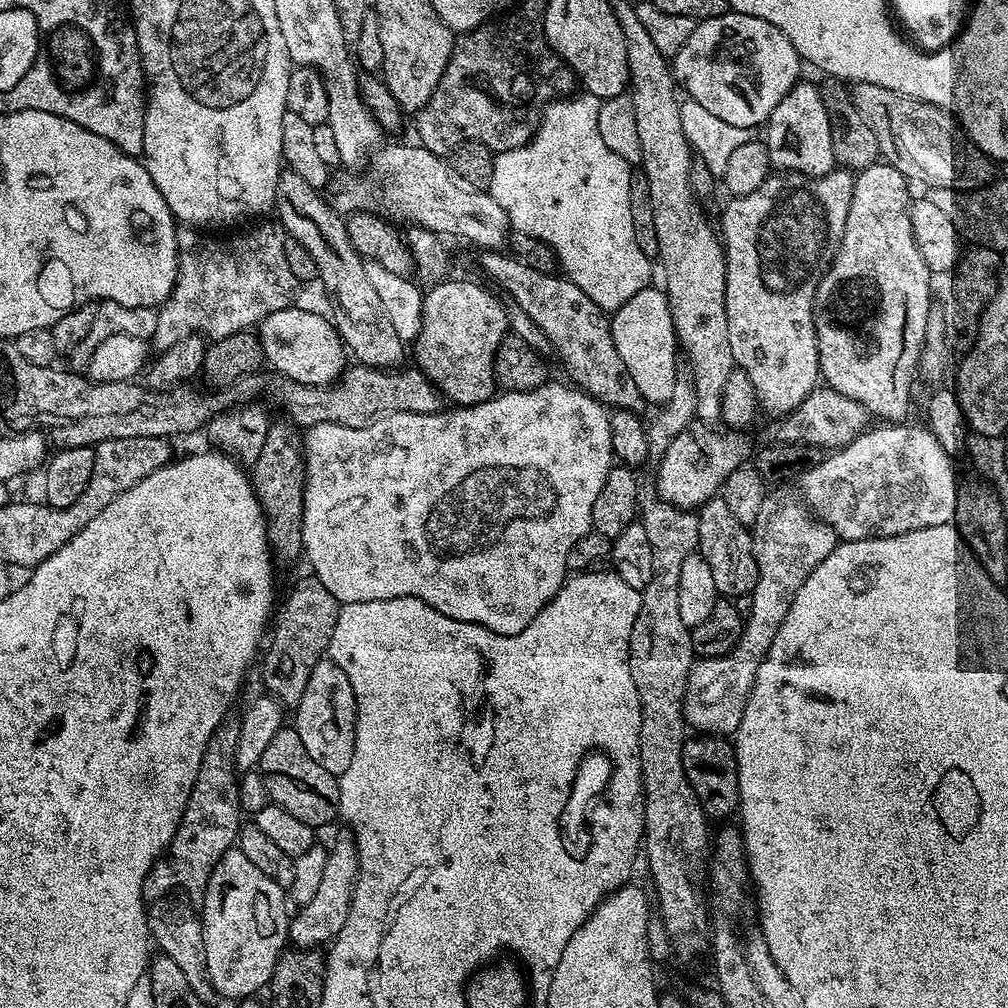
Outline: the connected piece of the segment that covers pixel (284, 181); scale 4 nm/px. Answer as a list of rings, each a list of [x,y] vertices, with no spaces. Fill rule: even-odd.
[[[285,167],[276,187],[274,212],[275,215],[280,215],[278,223],[291,239],[298,240],[302,246],[306,246],[306,250],[310,250],[310,258],[314,258],[316,263],[319,283],[324,283],[325,290],[332,295],[332,300],[336,303],[336,312],[340,317],[335,317],[334,323],[340,333],[340,339],[344,341],[345,349],[351,355],[353,352],[357,356],[355,359],[368,368],[395,370],[405,363],[406,342],[398,338],[394,325],[390,323],[390,317],[386,315],[370,277],[366,275],[366,266],[361,255],[353,248],[340,224],[331,224],[324,216],[315,220],[292,201],[312,200],[315,196],[318,196],[317,189],[312,188],[292,168]]]

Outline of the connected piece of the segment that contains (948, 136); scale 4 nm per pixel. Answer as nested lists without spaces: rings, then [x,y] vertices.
[[[870,82],[852,84],[850,95],[856,113],[863,118],[866,126],[870,126],[870,130],[874,130],[881,157],[907,176],[909,181],[925,180],[925,185],[954,188],[961,194],[993,183],[992,157],[968,137],[951,112],[925,100],[909,100],[894,90],[886,90],[886,86],[874,86]]]

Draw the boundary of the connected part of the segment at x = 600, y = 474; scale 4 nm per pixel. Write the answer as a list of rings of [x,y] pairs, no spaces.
[[[549,382],[525,392],[501,391],[481,404],[453,407],[453,412],[395,412],[361,428],[316,424],[307,429],[302,436],[302,552],[306,560],[308,556],[308,564],[312,567],[309,568],[311,575],[316,576],[318,582],[322,582],[322,586],[326,586],[326,590],[330,590],[330,594],[334,594],[334,598],[340,601],[341,605],[413,596],[450,618],[481,624],[483,628],[489,628],[503,636],[513,636],[526,630],[526,626],[530,626],[534,617],[558,595],[560,587],[564,585],[569,575],[566,558],[574,542],[592,531],[592,507],[602,491],[602,482],[606,482],[606,474],[614,466],[611,422],[605,405],[579,388],[564,384]]]

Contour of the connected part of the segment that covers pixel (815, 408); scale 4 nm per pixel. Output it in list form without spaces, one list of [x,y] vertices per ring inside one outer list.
[[[818,386],[793,412],[779,421],[775,439],[785,444],[811,444],[821,450],[845,448],[869,427],[867,410],[854,398],[846,398],[827,386]]]

